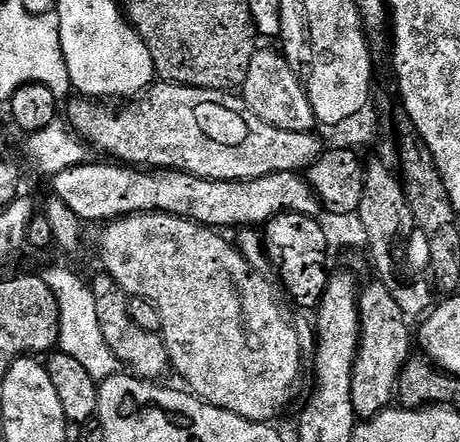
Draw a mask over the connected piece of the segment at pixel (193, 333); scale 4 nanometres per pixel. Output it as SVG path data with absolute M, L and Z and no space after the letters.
M132 213L129 217L116 217L114 221L108 221L102 226L103 234L99 237L99 253L103 256L103 265L106 276L111 277L123 288L128 298L143 297L152 301L161 315L161 336L167 354L171 360L170 368L175 369L183 376L182 384L194 396L202 401L208 401L218 409L224 409L230 413L241 415L250 421L274 422L274 417L287 405L291 397L291 388L299 377L299 337L291 330L289 322L283 318L275 297L266 289L264 282L252 272L245 258L229 240L222 237L222 232L216 231L212 226L201 225L197 221L188 221L185 217L174 217L172 213Z

